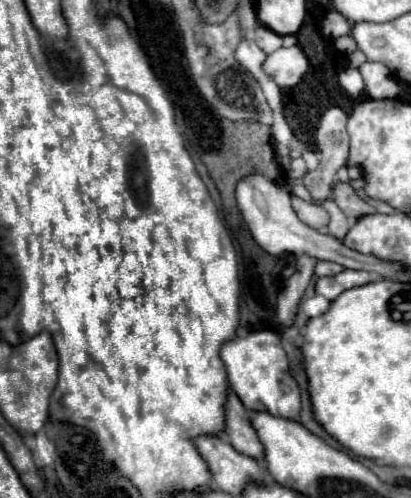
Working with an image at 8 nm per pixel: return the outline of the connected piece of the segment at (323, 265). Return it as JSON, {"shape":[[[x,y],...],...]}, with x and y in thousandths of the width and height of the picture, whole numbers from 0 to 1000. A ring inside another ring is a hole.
{"shape":[[[774,524],[774,528],[769,528],[769,552],[774,552],[774,556],[818,552],[818,548],[827,548],[827,544],[837,544],[837,536],[822,532],[822,528],[803,528],[803,524]]]}

